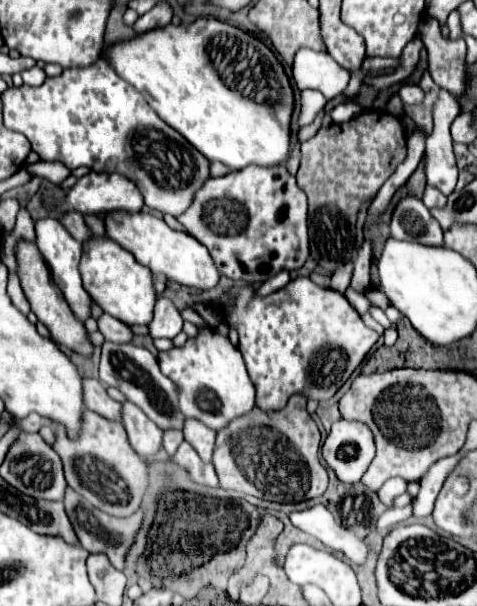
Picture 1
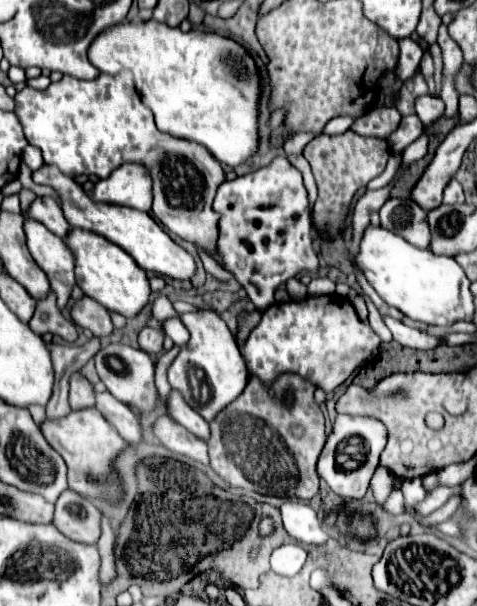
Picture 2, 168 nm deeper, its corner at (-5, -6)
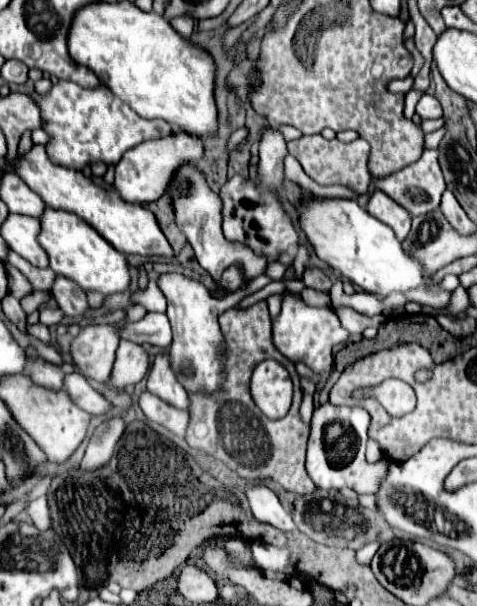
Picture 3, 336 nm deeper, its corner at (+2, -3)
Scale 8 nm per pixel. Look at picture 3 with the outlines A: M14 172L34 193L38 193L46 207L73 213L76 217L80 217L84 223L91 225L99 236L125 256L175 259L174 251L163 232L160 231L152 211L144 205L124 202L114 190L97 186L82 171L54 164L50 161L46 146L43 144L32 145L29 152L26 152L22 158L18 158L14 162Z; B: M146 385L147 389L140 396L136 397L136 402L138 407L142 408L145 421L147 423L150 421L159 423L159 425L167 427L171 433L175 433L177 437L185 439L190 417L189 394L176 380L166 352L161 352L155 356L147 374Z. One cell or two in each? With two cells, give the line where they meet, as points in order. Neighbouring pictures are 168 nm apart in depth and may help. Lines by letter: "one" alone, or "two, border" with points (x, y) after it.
A: one
B: two, border (146, 390), (171, 406), (184, 410), (189, 414)

